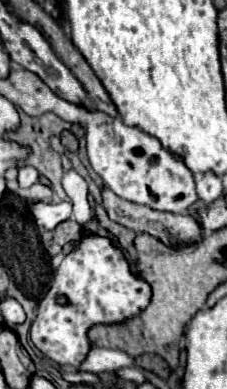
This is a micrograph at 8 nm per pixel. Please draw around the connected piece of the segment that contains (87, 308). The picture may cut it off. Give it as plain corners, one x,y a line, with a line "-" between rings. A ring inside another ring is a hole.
83,234
83,238
75,244
73,252
63,258
59,268
55,270
55,278
51,282
49,292
37,306
37,316
31,324
29,338
31,342
53,362
57,364
69,364
69,366
81,366
81,362
89,354
89,328
95,324
117,324
125,322
133,316
137,316
141,310
145,310
151,302
151,286
139,278
137,274
131,272
131,266
125,258
125,252
117,246
115,240
105,238
105,236
95,236
95,234
-
57,296
65,296
67,304
59,304

